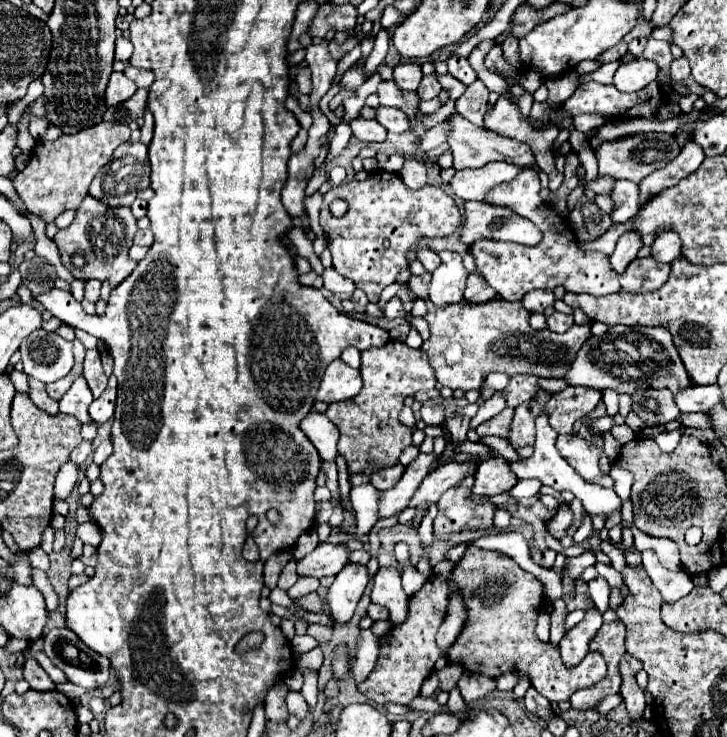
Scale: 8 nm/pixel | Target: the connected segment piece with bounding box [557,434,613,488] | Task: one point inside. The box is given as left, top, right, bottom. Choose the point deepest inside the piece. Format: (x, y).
(584, 457)

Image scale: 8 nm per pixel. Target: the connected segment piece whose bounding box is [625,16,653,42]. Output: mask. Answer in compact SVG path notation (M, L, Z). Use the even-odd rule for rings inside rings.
M641 16L641 20L637 20L637 24L635 24L635 28L629 32L629 36L625 36L625 42L631 42L631 40L635 40L635 38L649 38L651 36L651 24L647 22L647 20L643 20L643 16Z

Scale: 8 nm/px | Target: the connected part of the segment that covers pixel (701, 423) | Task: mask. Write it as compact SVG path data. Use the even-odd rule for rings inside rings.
M679 414L677 420L681 426L693 426L693 428L709 428L709 422L705 414Z

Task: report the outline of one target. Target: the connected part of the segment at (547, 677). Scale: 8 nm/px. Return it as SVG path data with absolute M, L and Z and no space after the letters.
M467 546L451 580L461 590L469 616L461 638L449 648L449 662L461 662L467 672L491 678L505 672L523 672L531 678L533 688L549 702L569 700L571 692L597 684L605 676L607 666L601 654L587 654L579 666L569 670L561 660L559 646L545 644L535 636L535 622L543 612L543 584L533 574L521 570L509 556Z

